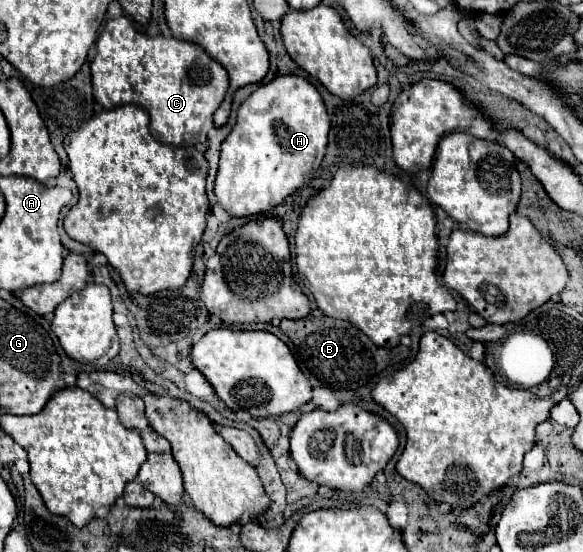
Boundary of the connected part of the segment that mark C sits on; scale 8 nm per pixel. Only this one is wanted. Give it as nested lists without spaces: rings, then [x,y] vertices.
[[[120,17],[106,21],[98,35],[92,87],[104,109],[136,103],[150,115],[152,137],[166,145],[190,147],[206,143],[206,133],[214,127],[212,115],[228,89],[228,73],[200,45],[164,35],[148,37],[138,33],[130,19]]]

